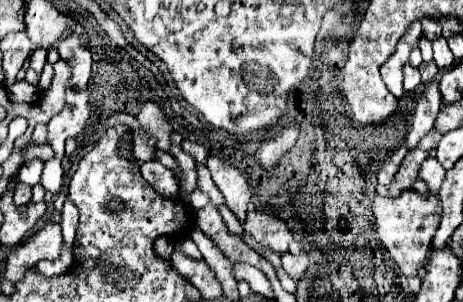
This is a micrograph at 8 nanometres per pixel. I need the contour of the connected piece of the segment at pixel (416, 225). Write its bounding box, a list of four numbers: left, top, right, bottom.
[373,189,439,277]

